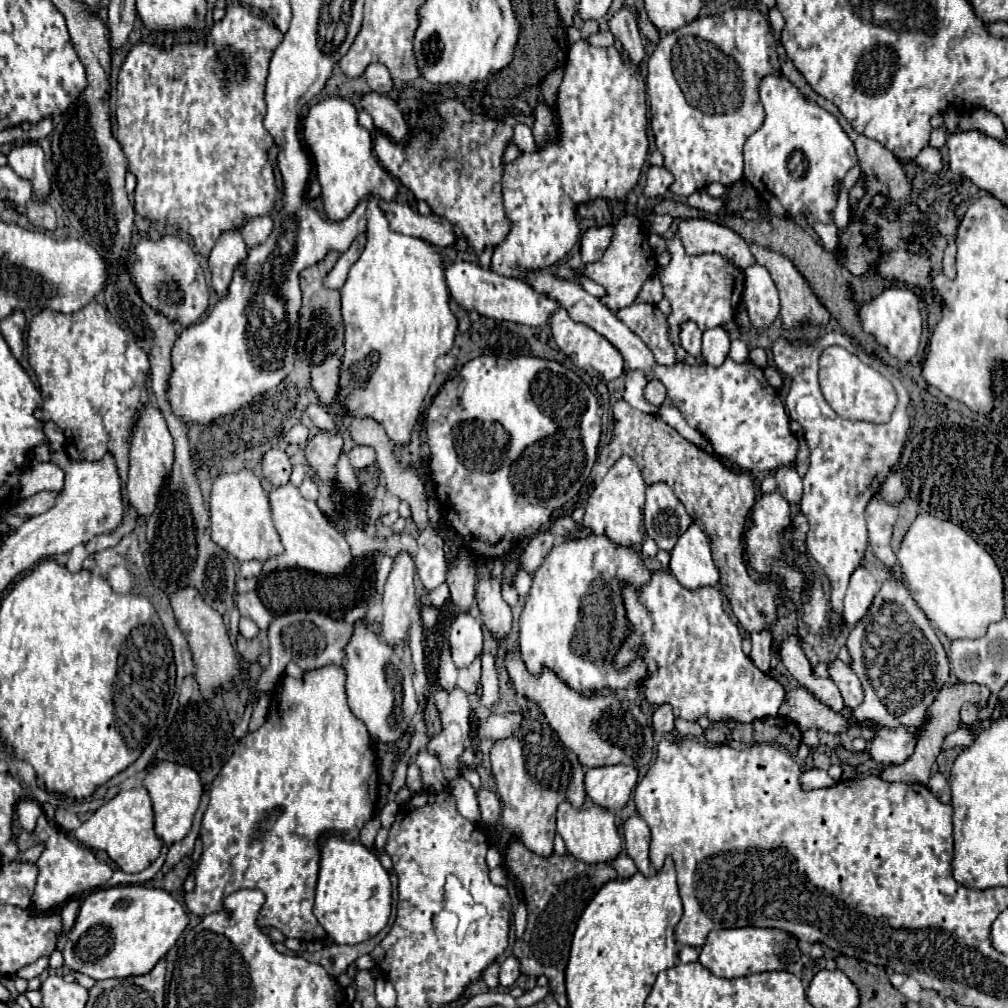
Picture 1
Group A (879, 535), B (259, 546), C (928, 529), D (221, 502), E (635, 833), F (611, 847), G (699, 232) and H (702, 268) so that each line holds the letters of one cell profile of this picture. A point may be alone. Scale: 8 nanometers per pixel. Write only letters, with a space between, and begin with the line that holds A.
A
B D
C
E
F
G
H

